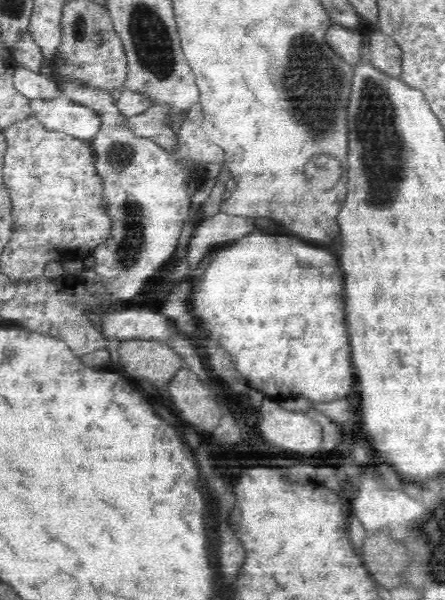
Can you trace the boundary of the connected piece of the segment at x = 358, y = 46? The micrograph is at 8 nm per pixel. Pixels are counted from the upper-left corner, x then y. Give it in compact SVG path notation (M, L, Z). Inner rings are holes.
M331 25L325 33L325 43L334 54L351 66L355 65L360 55L365 52L365 42L360 30Z

